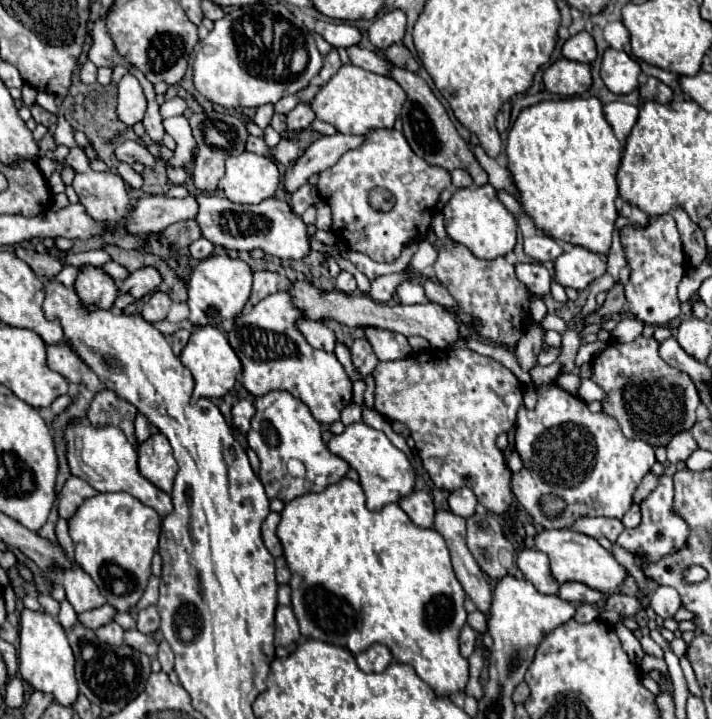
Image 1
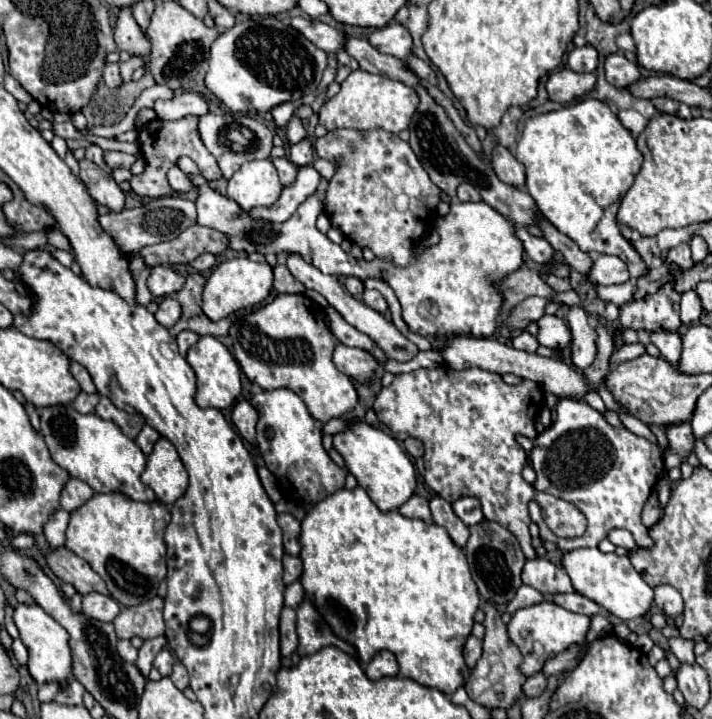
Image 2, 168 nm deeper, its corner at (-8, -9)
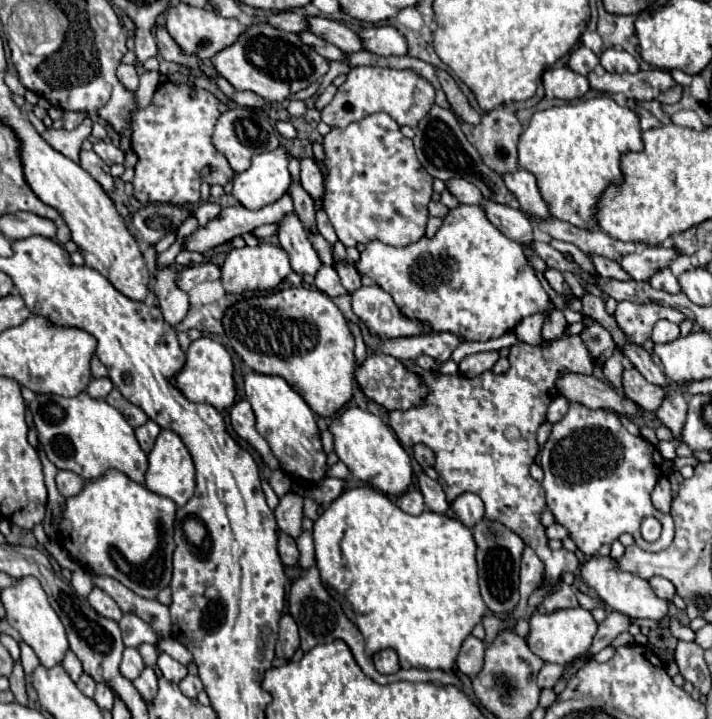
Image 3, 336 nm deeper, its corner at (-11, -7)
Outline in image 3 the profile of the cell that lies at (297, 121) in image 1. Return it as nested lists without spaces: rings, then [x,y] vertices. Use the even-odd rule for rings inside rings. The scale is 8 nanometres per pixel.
[[[302,159],[300,167],[302,167],[302,173],[300,173],[302,187],[314,201],[320,201],[324,197],[324,177],[320,173],[320,167],[316,165],[314,159]]]

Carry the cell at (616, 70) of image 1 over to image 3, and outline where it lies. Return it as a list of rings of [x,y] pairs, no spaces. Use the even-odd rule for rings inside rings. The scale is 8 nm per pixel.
[[[610,47],[602,53],[602,59],[600,59],[600,65],[610,71],[610,73],[624,73],[624,71],[630,71],[630,73],[636,73],[638,71],[638,61],[624,49],[616,49],[616,47]]]

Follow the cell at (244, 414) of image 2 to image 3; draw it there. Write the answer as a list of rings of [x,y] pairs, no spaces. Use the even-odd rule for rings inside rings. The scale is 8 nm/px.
[[[246,399],[238,401],[238,403],[232,407],[232,411],[230,411],[230,423],[232,423],[234,433],[236,433],[240,439],[244,439],[248,445],[252,445],[252,447],[260,453],[260,457],[264,459],[264,463],[266,463],[272,471],[280,469],[280,463],[278,463],[278,459],[272,455],[266,439],[264,439],[264,437],[256,431],[256,427],[254,427],[256,417],[254,417],[254,411],[252,411],[252,407],[250,407],[250,403],[248,403]]]

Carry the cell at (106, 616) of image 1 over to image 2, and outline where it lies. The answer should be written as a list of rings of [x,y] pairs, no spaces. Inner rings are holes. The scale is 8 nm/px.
[[[153,597],[137,607],[125,607],[115,619],[115,633],[119,639],[131,639],[139,635],[141,639],[153,639],[153,635],[163,635],[163,599]]]

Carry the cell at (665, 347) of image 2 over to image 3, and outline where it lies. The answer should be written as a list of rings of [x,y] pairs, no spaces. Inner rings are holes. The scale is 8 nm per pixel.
[[[660,319],[656,325],[654,325],[654,331],[652,331],[652,341],[654,343],[668,343],[668,341],[674,341],[680,337],[680,329],[676,323],[670,323],[666,319]]]

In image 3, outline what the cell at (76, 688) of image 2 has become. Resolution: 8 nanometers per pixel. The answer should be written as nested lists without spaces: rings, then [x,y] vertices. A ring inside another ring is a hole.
[[[82,673],[82,677],[78,679],[78,685],[80,685],[80,691],[88,697],[94,695],[94,689],[96,689],[96,681],[88,675],[88,673]]]

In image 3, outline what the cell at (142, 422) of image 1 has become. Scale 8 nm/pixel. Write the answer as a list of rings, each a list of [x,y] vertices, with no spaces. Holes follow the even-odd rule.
[[[150,419],[148,423],[144,423],[142,427],[136,427],[136,439],[138,439],[140,449],[142,449],[144,453],[150,453],[150,451],[152,451],[158,433],[160,433],[160,427],[158,427],[158,423],[152,421],[152,419]]]

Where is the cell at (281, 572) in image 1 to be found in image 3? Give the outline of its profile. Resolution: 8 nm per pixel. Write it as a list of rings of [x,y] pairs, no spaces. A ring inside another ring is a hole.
[[[278,529],[278,553],[280,553],[280,559],[284,565],[296,565],[298,563],[300,553],[298,553],[296,541],[280,529]]]

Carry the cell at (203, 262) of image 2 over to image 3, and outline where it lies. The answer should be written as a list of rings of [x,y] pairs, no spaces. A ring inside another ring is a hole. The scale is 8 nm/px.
[[[182,249],[176,255],[176,265],[182,265],[182,267],[192,267],[192,265],[198,265],[202,261],[204,261],[204,257],[200,253],[192,253],[192,251],[186,251],[186,249]]]

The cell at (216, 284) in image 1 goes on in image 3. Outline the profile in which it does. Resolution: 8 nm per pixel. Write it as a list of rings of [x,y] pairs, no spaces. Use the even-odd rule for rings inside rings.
[[[260,241],[256,247],[232,249],[222,265],[222,285],[226,293],[244,293],[244,291],[270,291],[276,289],[292,273],[288,253],[274,243]]]

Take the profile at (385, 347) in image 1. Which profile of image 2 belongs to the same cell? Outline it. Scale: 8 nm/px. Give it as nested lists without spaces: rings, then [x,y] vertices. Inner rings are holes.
[[[289,255],[289,259],[287,259],[287,269],[289,269],[291,275],[293,275],[297,281],[301,281],[307,289],[313,289],[313,291],[321,293],[321,295],[329,301],[329,305],[335,307],[335,309],[343,315],[343,319],[345,319],[349,325],[353,325],[357,331],[369,335],[369,337],[373,339],[373,343],[387,355],[387,359],[409,361],[413,358],[413,355],[417,355],[419,349],[415,347],[415,343],[411,343],[405,335],[401,335],[401,333],[397,331],[397,327],[395,327],[389,319],[385,319],[385,315],[373,311],[373,309],[367,307],[363,301],[357,301],[353,295],[349,295],[349,293],[343,289],[343,283],[341,283],[337,277],[333,277],[333,275],[323,275],[321,271],[317,271],[317,267],[305,263],[305,261],[301,259],[301,255]]]

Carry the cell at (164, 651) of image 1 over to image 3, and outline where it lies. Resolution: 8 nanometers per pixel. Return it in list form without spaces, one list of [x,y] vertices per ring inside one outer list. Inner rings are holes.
[[[188,675],[184,677],[184,681],[180,681],[180,691],[190,697],[190,699],[196,699],[196,695],[202,691],[202,681],[198,675]]]

